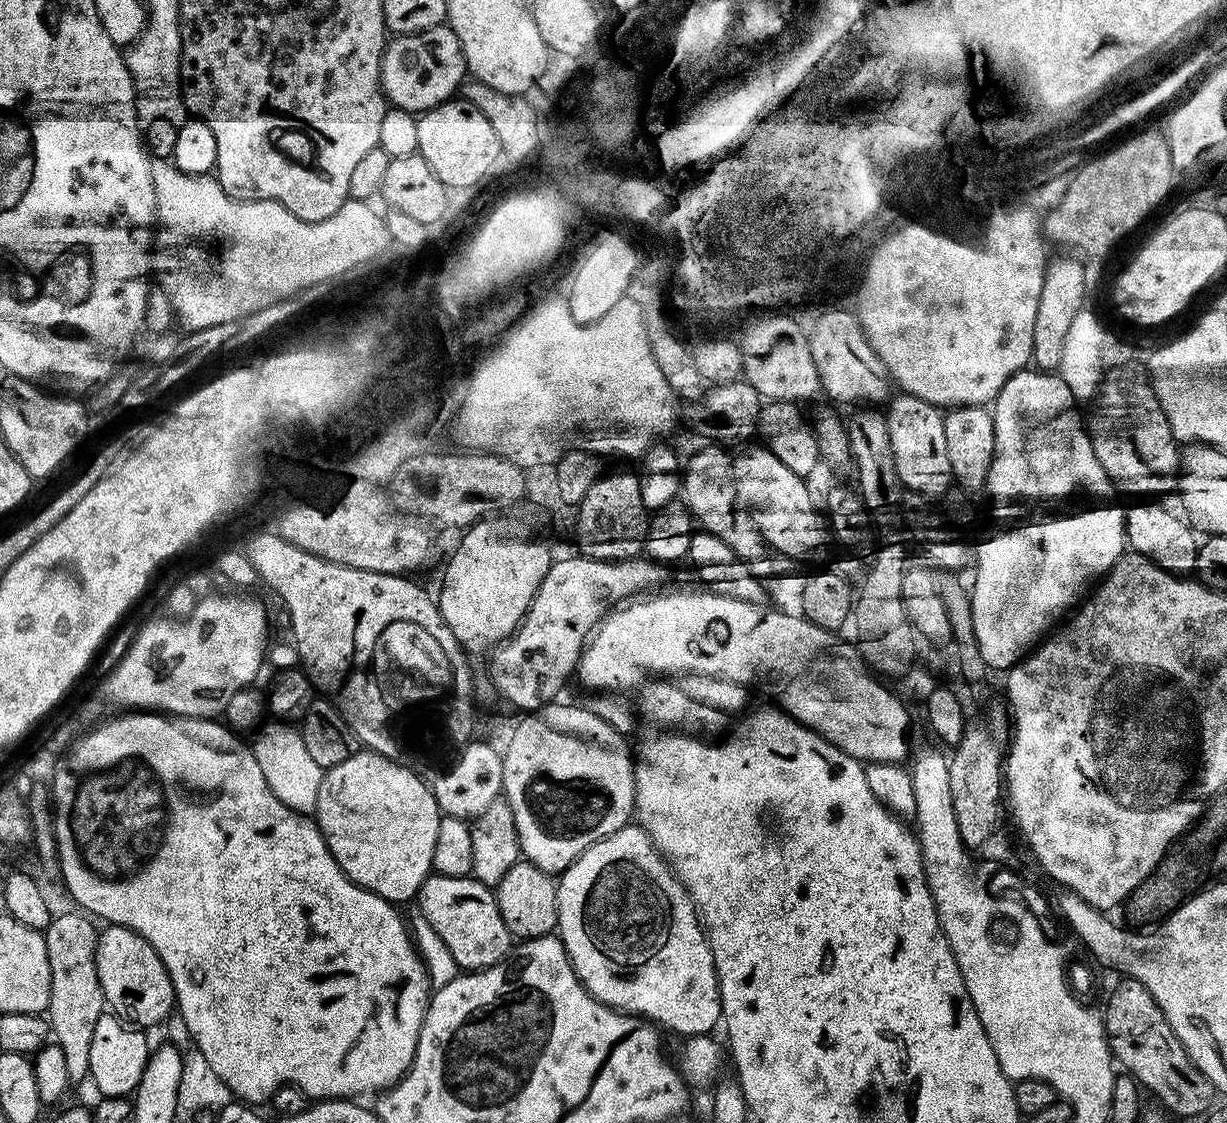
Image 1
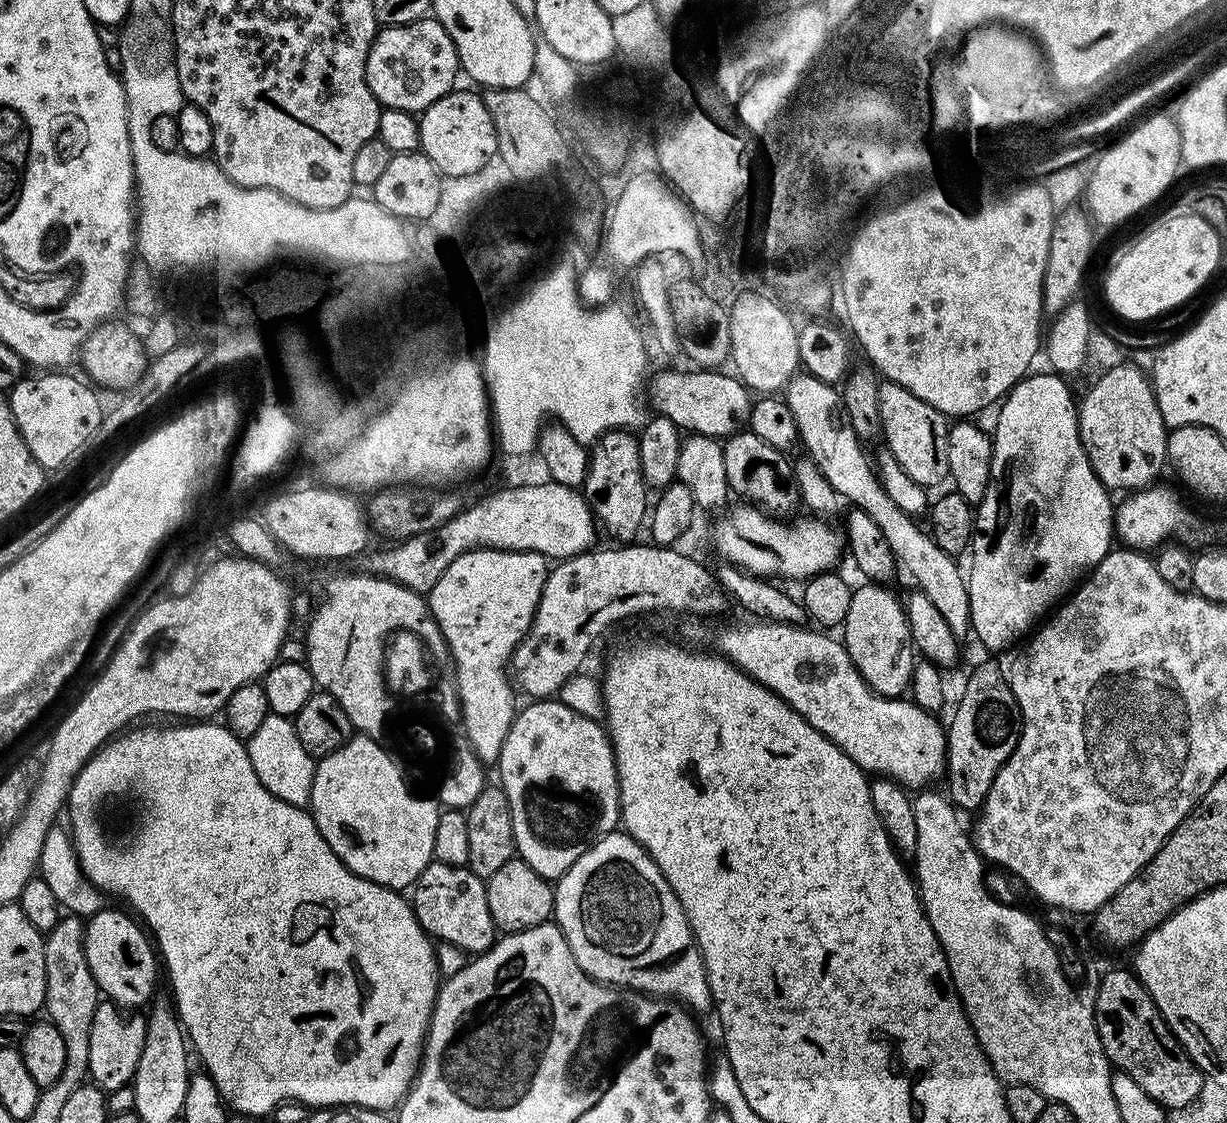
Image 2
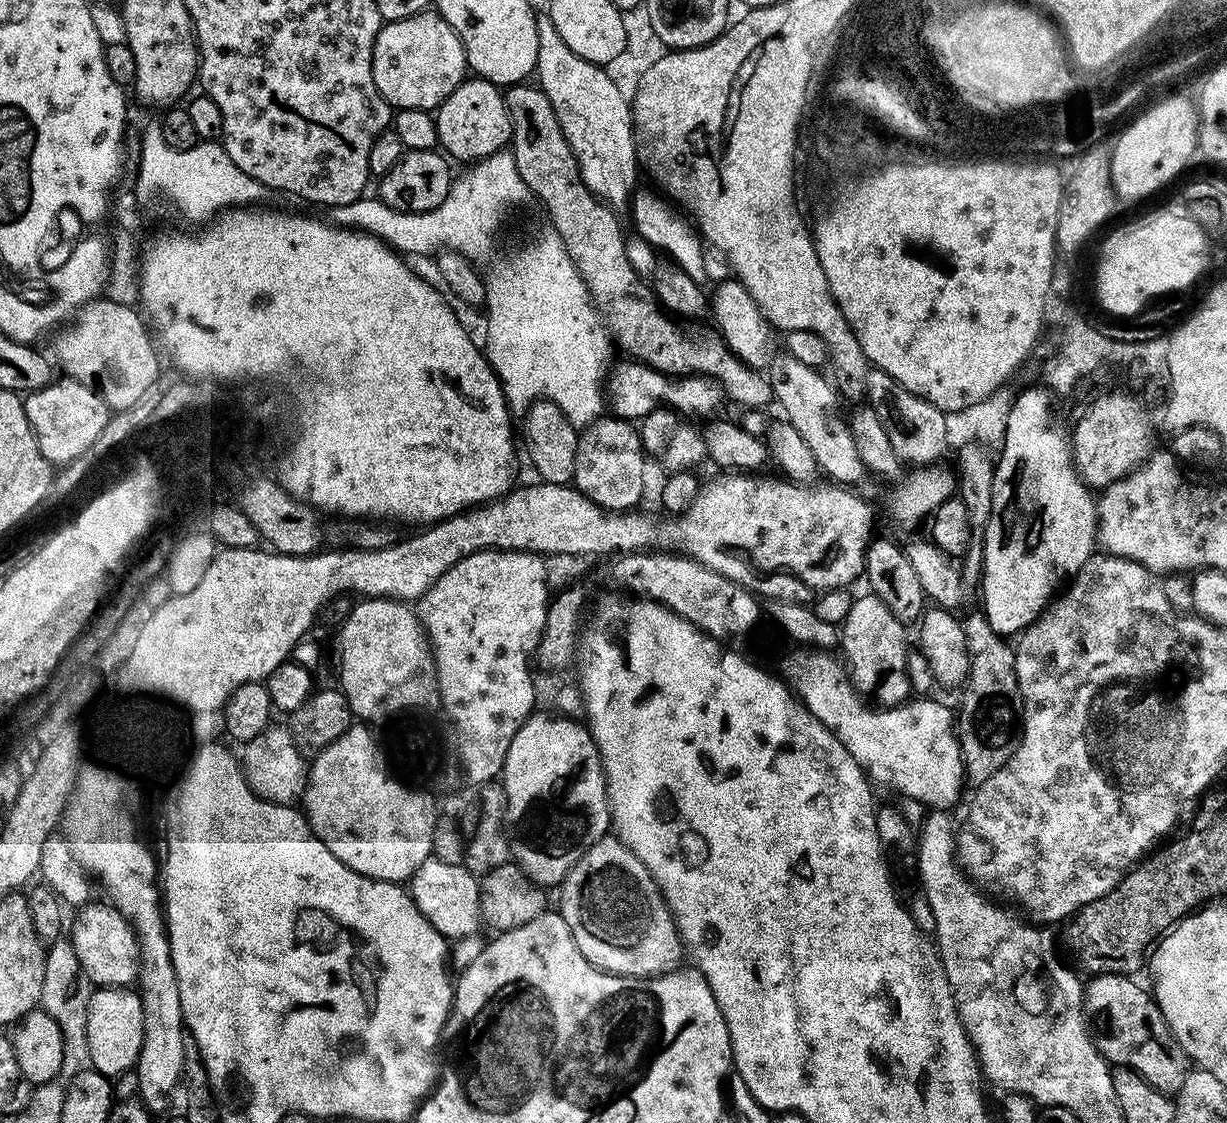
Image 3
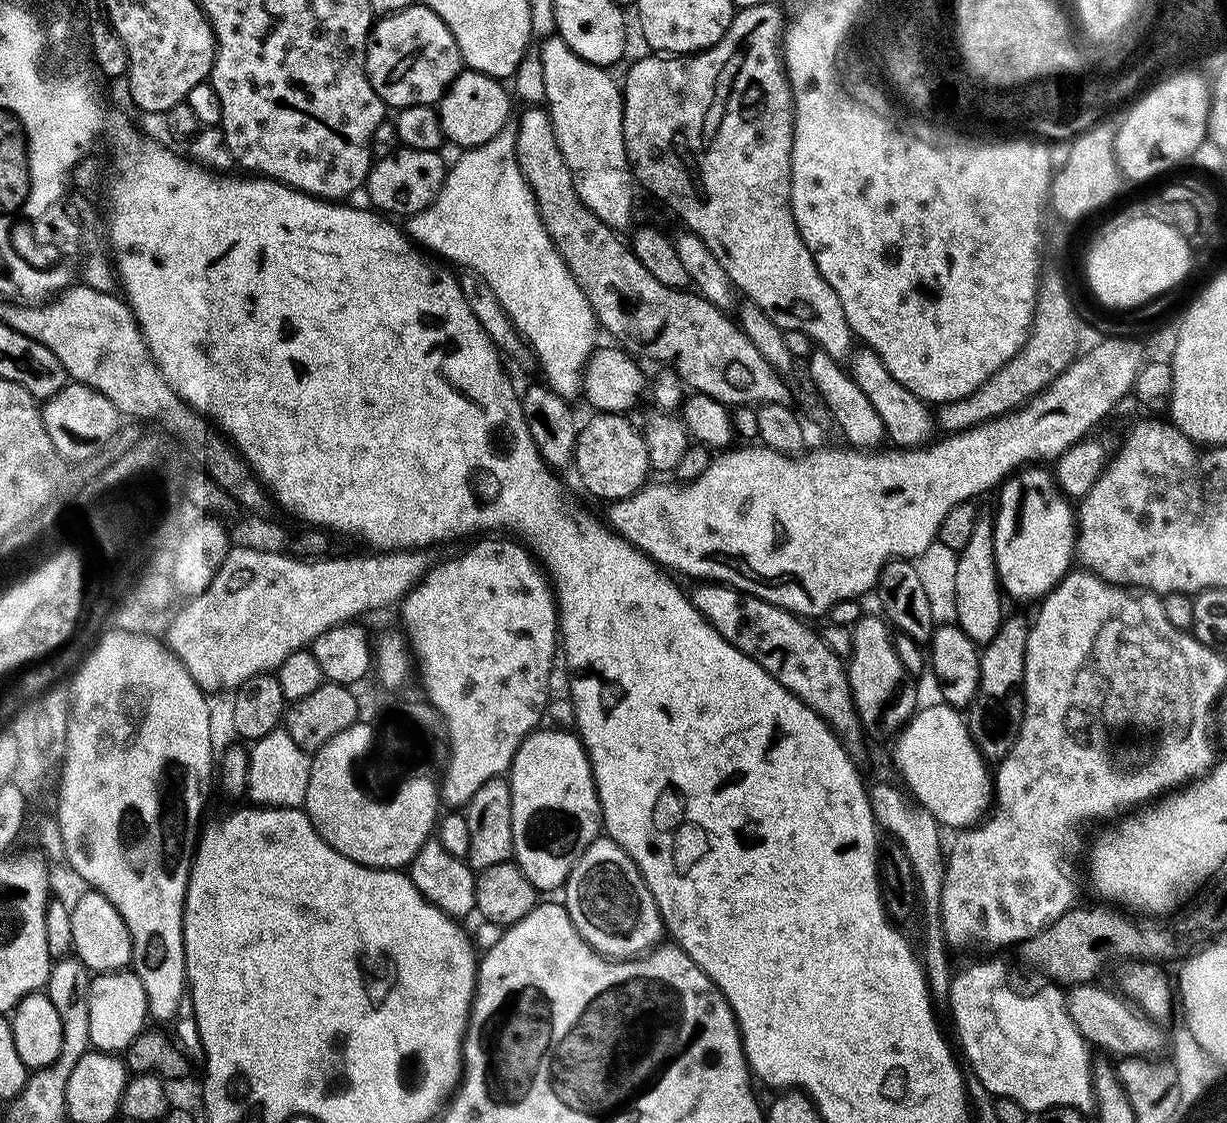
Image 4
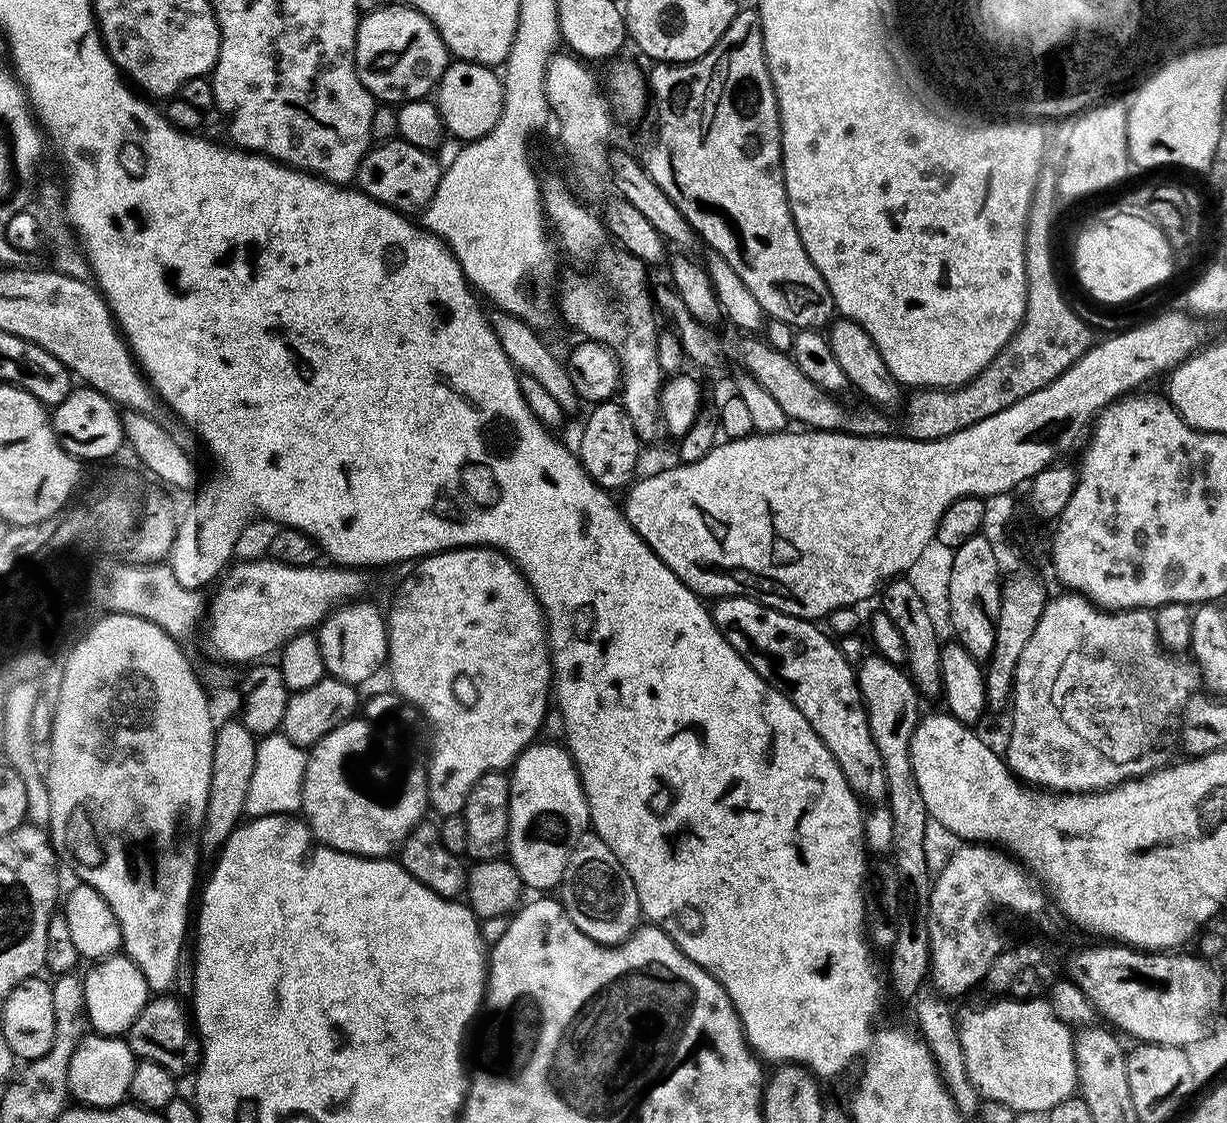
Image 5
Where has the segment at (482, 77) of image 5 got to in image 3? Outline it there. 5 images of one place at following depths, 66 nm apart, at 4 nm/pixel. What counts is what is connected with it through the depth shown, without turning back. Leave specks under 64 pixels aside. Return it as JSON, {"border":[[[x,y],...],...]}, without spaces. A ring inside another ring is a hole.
{"border":[[[466,78],[435,109],[434,119],[439,147],[453,161],[479,162],[485,156],[501,151],[510,140],[511,117],[508,115],[505,93],[488,80]]]}

